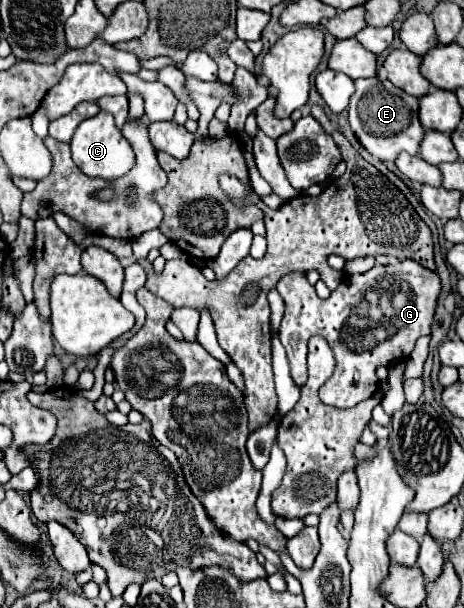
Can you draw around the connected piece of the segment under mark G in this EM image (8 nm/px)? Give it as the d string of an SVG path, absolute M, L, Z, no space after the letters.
M401 260L399 264L373 266L371 270L357 274L357 278L345 276L325 300L317 298L305 272L285 274L275 288L285 300L279 340L285 346L293 382L297 386L305 384L307 342L311 336L319 334L331 346L336 361L335 371L322 389L320 399L335 408L353 408L371 398L379 388L379 378L375 374L377 366L389 366L393 360L407 358L417 338L431 334L441 280L435 272L423 268L415 260Z

